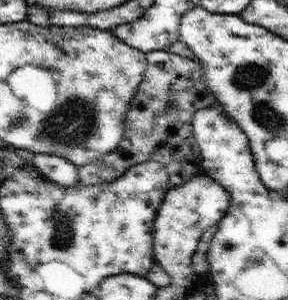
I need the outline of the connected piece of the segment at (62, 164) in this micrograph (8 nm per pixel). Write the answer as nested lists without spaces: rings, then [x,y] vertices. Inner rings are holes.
[[[31,153],[33,154],[34,158],[32,158],[32,163],[37,171],[42,175],[45,176],[48,180],[55,182],[56,184],[62,185],[76,185],[79,182],[78,176],[78,167],[75,164],[70,163],[70,161],[66,160],[66,158],[62,158],[56,155],[50,155],[49,153]]]

